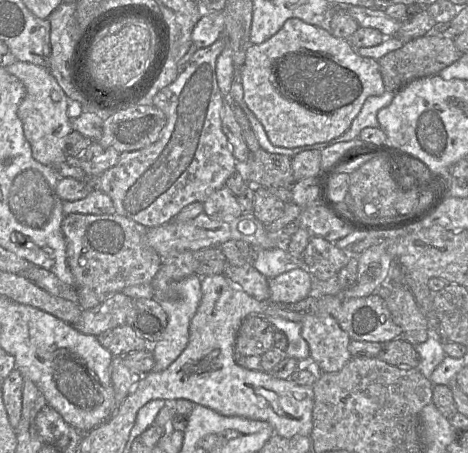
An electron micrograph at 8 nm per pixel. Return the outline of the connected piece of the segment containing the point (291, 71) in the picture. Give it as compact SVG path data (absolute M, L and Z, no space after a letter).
M298 18L288 19L276 34L263 43L251 44L246 51L245 62L240 68L240 76L243 86L244 101L247 107L263 125L271 143L274 146L283 148L296 148L300 146L312 145L327 142L339 137L349 129L352 121L359 114L365 100L368 97L380 96L386 91L377 60L360 56L356 53L356 49L352 47L347 40L337 38L329 31L321 27L308 24Z

